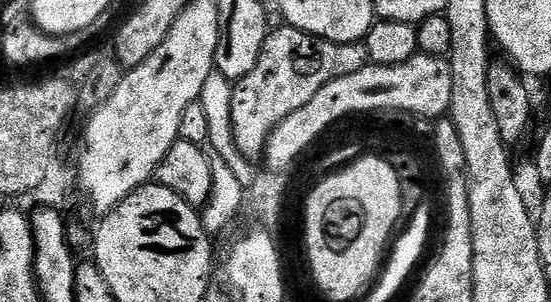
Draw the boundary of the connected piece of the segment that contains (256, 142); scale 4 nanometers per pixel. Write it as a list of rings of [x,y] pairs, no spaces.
[[[273,27],[265,38],[257,65],[250,74],[235,81],[232,89],[232,117],[234,142],[250,161],[263,157],[270,134],[294,110],[302,110],[322,86],[334,78],[354,74],[369,63],[368,50],[363,43],[335,44],[297,28]]]

